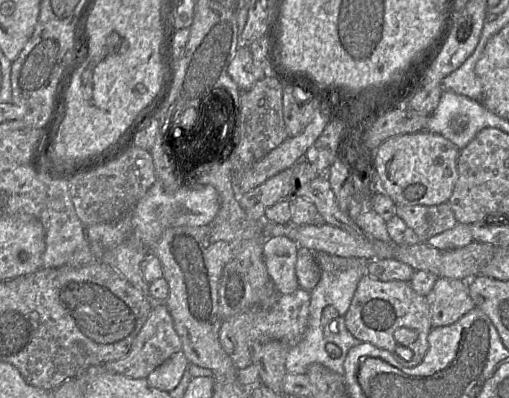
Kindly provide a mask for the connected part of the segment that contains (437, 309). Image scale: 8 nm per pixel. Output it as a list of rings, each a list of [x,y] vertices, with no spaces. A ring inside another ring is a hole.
[[[438,278],[432,291],[426,295],[426,301],[433,328],[451,325],[476,307],[469,293],[468,280]]]

